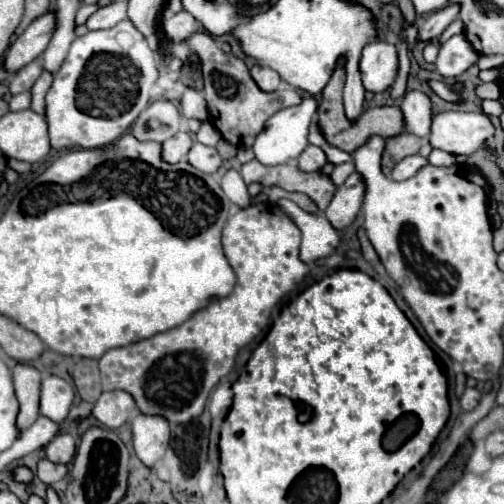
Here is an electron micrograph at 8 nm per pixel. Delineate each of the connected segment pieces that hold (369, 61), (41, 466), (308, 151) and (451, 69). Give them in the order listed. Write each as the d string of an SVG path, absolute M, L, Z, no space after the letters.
M374 41L362 49L360 73L366 91L380 93L388 89L398 73L398 53L388 41Z
M42 459L38 463L38 469L36 469L36 477L46 485L52 485L52 483L60 481L66 473L68 473L66 465L58 465L58 463L52 463L48 459Z
M308 145L300 157L296 159L296 167L300 171L306 171L306 173L312 173L312 171L320 171L326 163L326 155L320 147L314 147L314 145Z
M454 35L444 45L440 45L436 71L442 77L458 77L470 65L474 65L476 59L478 59L478 53L472 49L468 39L464 39L464 35Z

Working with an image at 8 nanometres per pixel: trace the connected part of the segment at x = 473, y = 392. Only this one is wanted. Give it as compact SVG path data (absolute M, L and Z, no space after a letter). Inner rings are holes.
M466 387L466 391L464 391L464 395L460 397L460 407L462 407L462 411L472 411L476 405L478 405L478 401L480 401L480 391L478 389L472 389L472 387Z

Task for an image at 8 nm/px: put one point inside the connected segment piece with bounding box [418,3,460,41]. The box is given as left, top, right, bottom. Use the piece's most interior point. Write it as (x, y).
(432, 27)

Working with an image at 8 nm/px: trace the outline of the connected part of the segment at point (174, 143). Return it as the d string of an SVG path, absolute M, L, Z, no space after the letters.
M180 131L162 143L162 159L166 163L178 163L186 157L190 147L192 147L192 137L186 131Z

